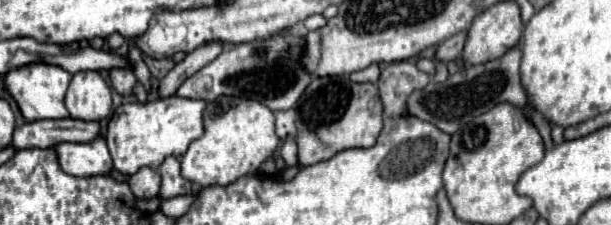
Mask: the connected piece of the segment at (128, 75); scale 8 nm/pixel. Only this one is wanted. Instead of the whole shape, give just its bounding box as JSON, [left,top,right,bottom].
[111,68,137,96]

